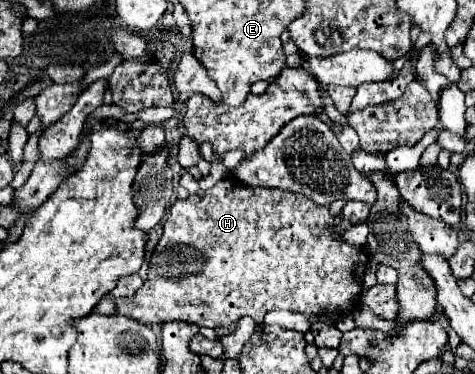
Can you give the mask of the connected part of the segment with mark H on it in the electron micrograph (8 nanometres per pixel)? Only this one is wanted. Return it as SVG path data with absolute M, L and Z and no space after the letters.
M226 177L206 193L174 201L164 223L164 235L152 253L148 279L134 297L114 299L118 313L148 325L186 321L200 327L234 325L244 315L260 325L272 309L290 309L304 315L350 313L362 293L368 253L364 246L354 247L338 237L344 229L342 223L346 223L342 213L332 217L328 205L314 205L302 193L250 187Z

